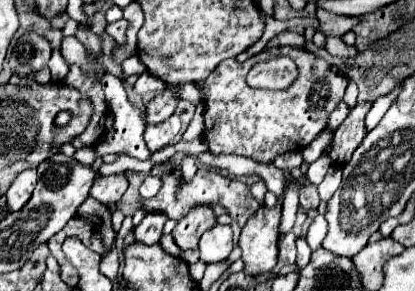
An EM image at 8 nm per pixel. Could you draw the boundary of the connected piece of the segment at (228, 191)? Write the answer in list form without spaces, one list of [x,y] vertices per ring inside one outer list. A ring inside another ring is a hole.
[[[178,169],[170,171],[170,173],[164,173],[162,175],[162,187],[160,187],[158,195],[152,197],[152,199],[140,199],[140,207],[144,211],[148,211],[148,213],[164,213],[168,219],[180,219],[182,215],[186,215],[186,211],[190,211],[190,207],[196,207],[196,205],[214,205],[214,203],[222,203],[224,209],[230,213],[230,217],[240,227],[260,207],[260,201],[256,201],[250,195],[250,189],[248,189],[246,183],[242,183],[238,179],[222,177],[220,173],[206,171],[206,169],[200,169],[194,175],[194,179],[186,181],[186,183],[182,183],[182,175],[180,175]]]

